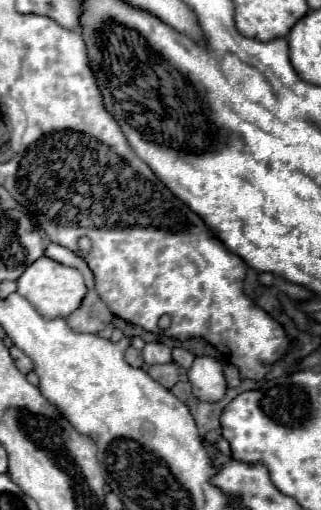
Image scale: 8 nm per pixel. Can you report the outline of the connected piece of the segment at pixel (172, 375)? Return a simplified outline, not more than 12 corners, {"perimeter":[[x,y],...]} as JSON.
{"perimeter":[[175,362],[151,366],[147,372],[167,390],[179,380]]}

